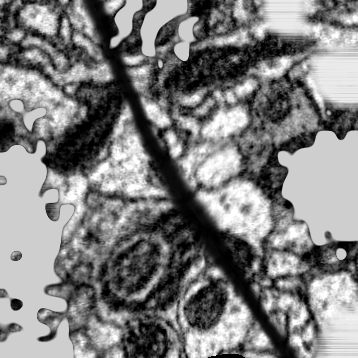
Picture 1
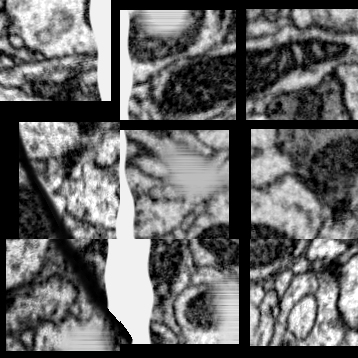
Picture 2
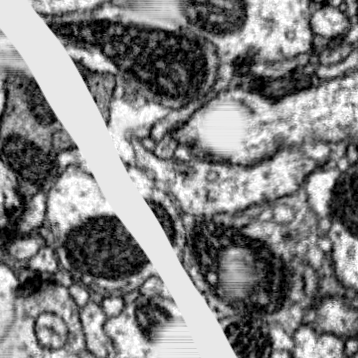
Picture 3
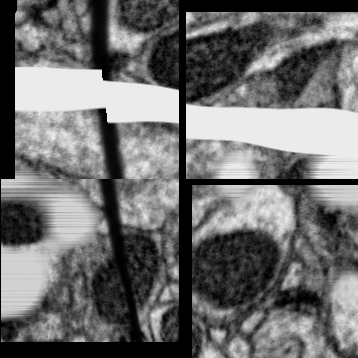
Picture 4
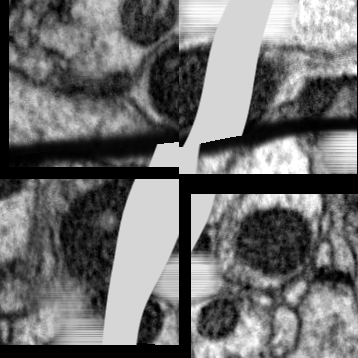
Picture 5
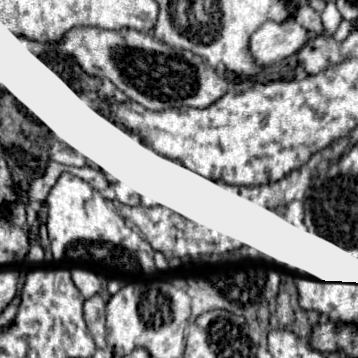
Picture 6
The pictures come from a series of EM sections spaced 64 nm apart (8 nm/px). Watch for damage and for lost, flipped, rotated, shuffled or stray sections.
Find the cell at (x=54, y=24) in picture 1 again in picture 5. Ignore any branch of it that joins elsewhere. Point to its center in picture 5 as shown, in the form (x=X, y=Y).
(x=69, y=41)

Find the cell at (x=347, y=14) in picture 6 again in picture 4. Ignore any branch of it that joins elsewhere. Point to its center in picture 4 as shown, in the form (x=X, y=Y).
(x=49, y=16)

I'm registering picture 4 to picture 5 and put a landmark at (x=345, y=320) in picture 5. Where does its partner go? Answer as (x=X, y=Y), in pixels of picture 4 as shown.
(x=304, y=341)

